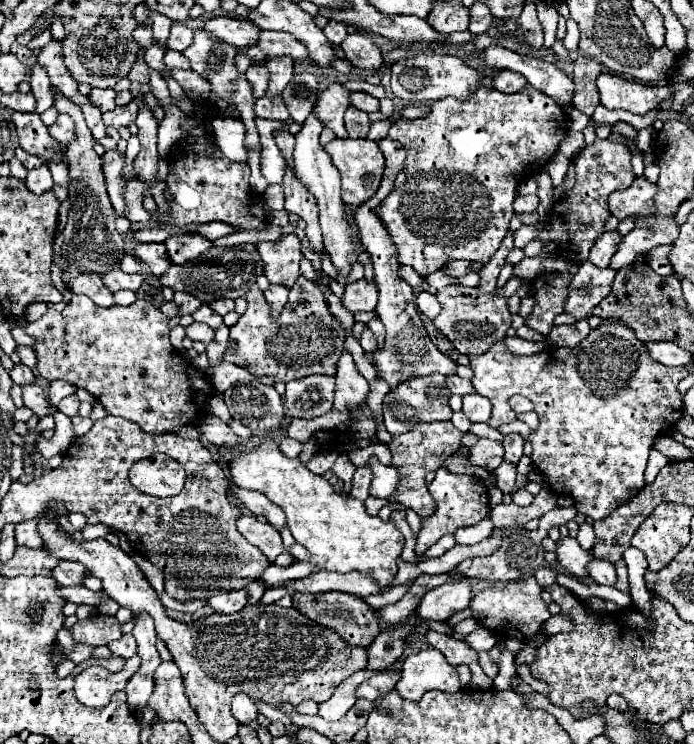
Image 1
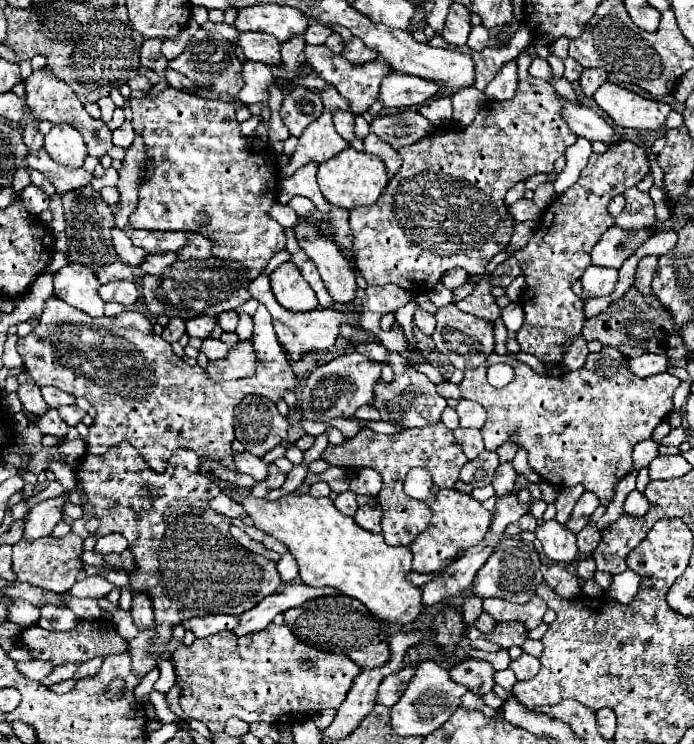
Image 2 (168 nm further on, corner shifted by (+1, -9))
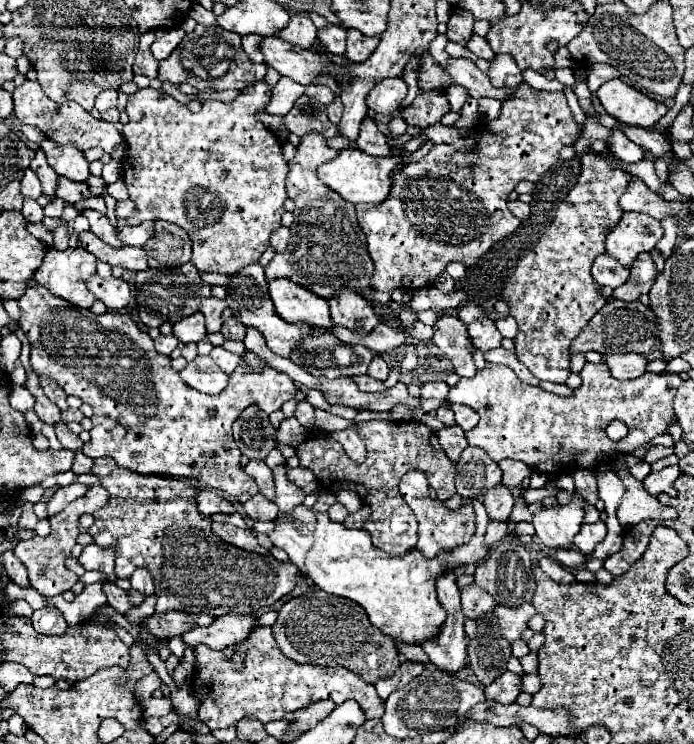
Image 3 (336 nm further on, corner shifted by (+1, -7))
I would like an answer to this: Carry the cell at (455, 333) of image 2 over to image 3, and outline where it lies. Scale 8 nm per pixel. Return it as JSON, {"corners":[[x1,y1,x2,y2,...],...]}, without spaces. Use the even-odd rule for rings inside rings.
{"corners":[[443,316,437,320,433,326,433,342,443,350,443,354,453,362,455,374,463,378,473,378,475,376,475,364,473,364,473,354,471,354,471,340,467,334,465,324,459,318,449,318]]}

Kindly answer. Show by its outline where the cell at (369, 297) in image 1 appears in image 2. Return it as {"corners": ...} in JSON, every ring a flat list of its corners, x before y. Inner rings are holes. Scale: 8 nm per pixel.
{"corners":[[261,274,259,278,255,278,249,286,249,292,253,298,257,298,261,304,267,306,267,310,271,312,273,316,273,324,275,324,275,332,277,332,277,338,283,346,283,350,289,354,291,360,299,360,299,356,303,352,309,352,309,350,329,350,337,336,339,336,339,328,341,324,355,324,359,320,359,310,351,304,347,306,345,310,333,310,333,308,317,308,317,310,309,310,305,314,293,314,291,310,287,312,275,298,273,298,273,292,271,292,271,286,269,286,269,278,265,274]]}

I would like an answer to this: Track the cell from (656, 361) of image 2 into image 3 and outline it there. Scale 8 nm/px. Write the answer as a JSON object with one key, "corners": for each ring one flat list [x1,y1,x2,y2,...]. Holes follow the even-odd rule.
{"corners":[[609,354,605,356,605,366,617,380,639,378,645,372,645,356,641,354]]}

